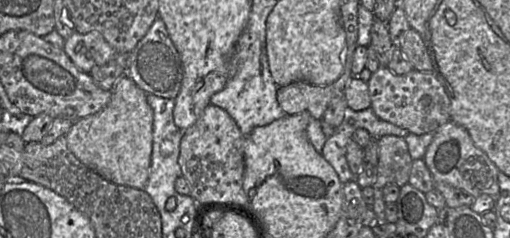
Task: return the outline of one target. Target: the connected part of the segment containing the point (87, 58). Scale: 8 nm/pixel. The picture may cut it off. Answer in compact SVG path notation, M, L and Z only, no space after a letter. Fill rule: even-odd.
M75 31L65 40L63 50L74 65L85 73L89 73L94 66L105 65L119 54L97 31L84 34Z

